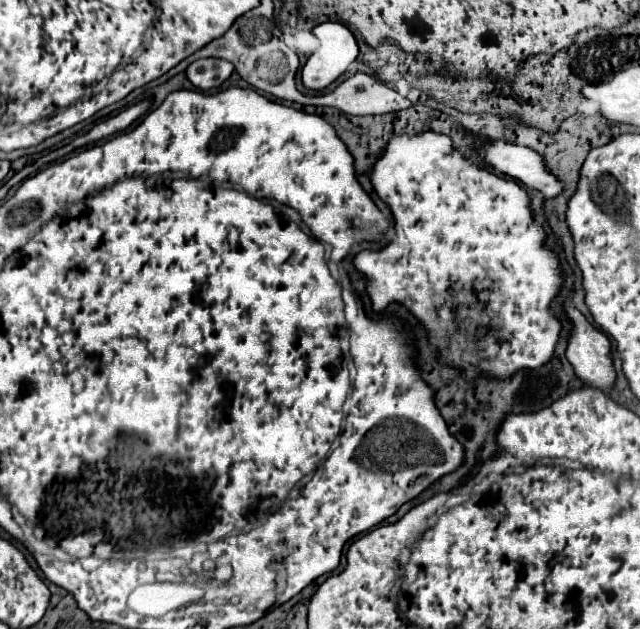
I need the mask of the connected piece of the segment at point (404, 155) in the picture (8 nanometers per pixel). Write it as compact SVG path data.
M437 132L393 138L387 144L385 154L373 166L371 182L381 200L389 204L395 218L395 240L377 252L363 250L353 260L369 280L373 310L381 312L387 304L401 302L415 318L425 322L429 337L431 334L432 337L444 337L447 330L441 326L439 310L451 300L449 290L471 290L477 304L485 304L487 308L493 306L490 320L483 325L489 327L481 337L483 340L473 344L475 352L467 352L467 348L461 348L455 341L440 342L441 359L450 366L461 361L475 364L495 378L507 378L519 368L537 368L551 360L561 324L549 312L549 302L559 293L565 275L557 256L545 248L545 232L533 220L529 196L517 182L499 178L471 164L453 148L449 136Z

